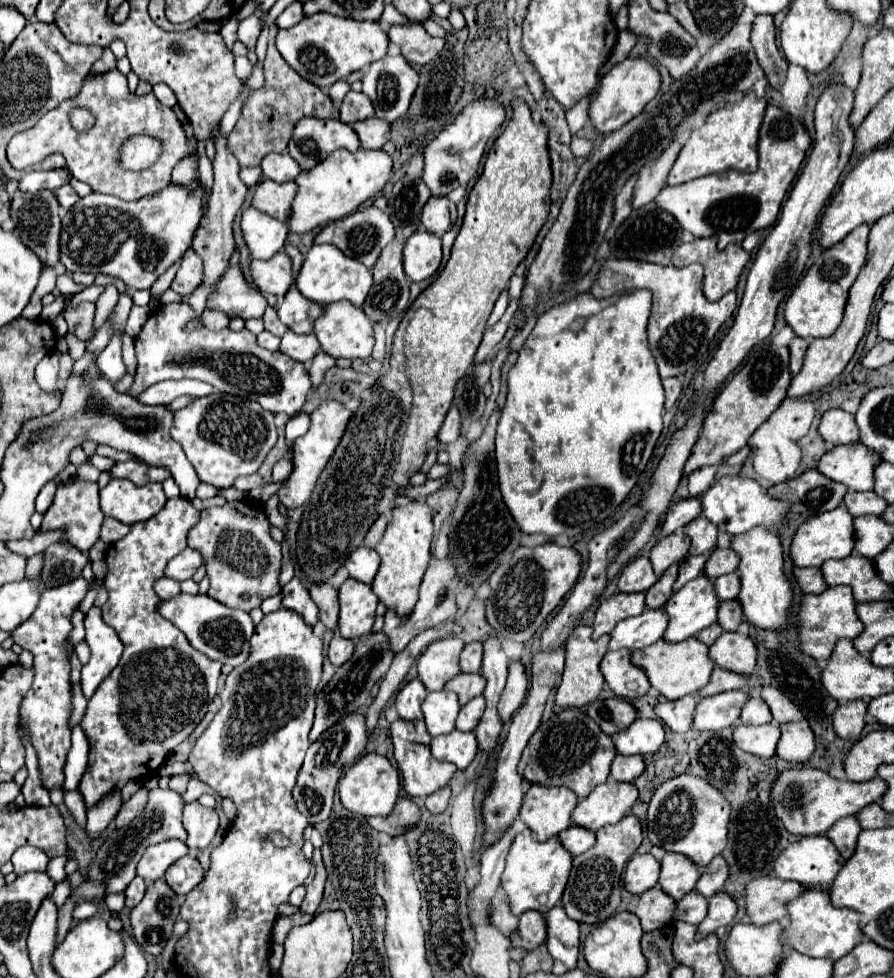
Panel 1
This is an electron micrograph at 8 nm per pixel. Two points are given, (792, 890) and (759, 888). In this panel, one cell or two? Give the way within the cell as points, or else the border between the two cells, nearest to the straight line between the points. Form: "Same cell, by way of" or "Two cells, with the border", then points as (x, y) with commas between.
Same cell, by way of (776, 893)

